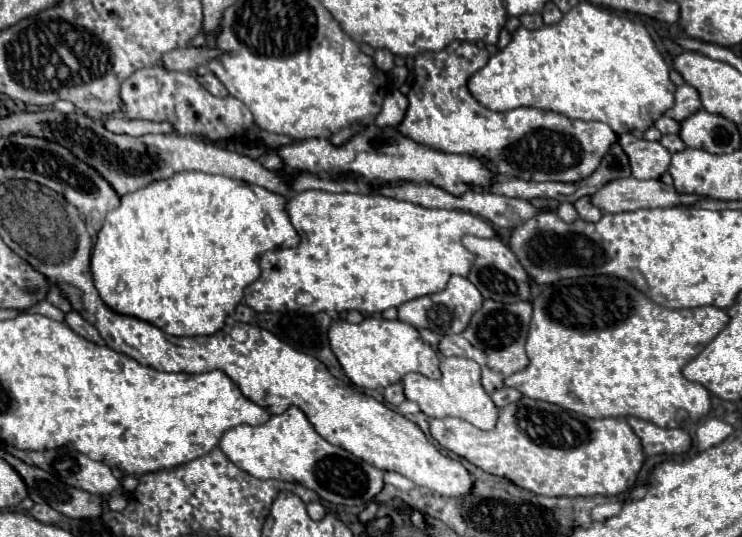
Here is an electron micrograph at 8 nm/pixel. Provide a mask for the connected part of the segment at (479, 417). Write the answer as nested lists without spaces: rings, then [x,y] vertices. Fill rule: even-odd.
[[[452,356],[452,358],[444,358],[440,362],[440,370],[442,370],[440,380],[430,380],[416,372],[406,374],[402,378],[406,398],[418,402],[420,410],[430,418],[456,416],[456,418],[462,418],[462,420],[474,424],[480,430],[492,430],[498,420],[498,408],[494,406],[492,398],[486,394],[486,390],[480,384],[480,366],[470,358]]]

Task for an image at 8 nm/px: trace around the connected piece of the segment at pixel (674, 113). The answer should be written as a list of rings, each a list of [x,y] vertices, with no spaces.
[[[684,84],[676,90],[676,102],[674,106],[666,112],[666,116],[682,122],[686,120],[688,116],[692,116],[694,112],[698,112],[702,108],[702,102],[700,102],[700,96],[698,96],[698,90]]]

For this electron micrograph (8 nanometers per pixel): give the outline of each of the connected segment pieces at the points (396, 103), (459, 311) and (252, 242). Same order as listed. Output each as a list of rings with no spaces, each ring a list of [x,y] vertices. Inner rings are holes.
[[[398,90],[390,92],[384,98],[382,112],[376,116],[376,126],[382,126],[382,128],[384,126],[398,126],[404,120],[406,108],[408,108],[408,98]]]
[[[452,276],[446,290],[442,292],[436,292],[436,294],[430,294],[430,296],[422,296],[422,298],[416,298],[416,300],[410,300],[410,302],[404,302],[400,308],[398,308],[398,318],[404,320],[406,324],[412,324],[414,328],[428,328],[440,336],[446,336],[446,334],[460,334],[470,318],[474,316],[474,312],[480,310],[482,306],[482,294],[478,292],[478,288],[468,280],[468,278],[462,278],[462,276]]]
[[[178,172],[166,180],[156,180],[136,192],[124,194],[120,200],[120,206],[114,208],[112,212],[106,214],[106,222],[102,226],[102,230],[98,232],[94,250],[92,250],[92,276],[94,276],[94,284],[96,290],[100,292],[102,300],[120,314],[128,314],[140,320],[146,320],[154,326],[158,326],[160,330],[164,330],[166,334],[172,336],[200,336],[200,334],[214,334],[224,326],[224,320],[230,312],[234,312],[236,304],[242,300],[244,296],[244,288],[248,284],[252,284],[258,276],[260,276],[260,266],[258,266],[258,258],[274,248],[294,248],[300,242],[298,232],[294,230],[294,226],[290,224],[288,212],[286,212],[286,196],[280,196],[276,192],[270,192],[262,186],[254,186],[242,180],[234,180],[228,176],[220,176],[220,174],[204,174],[204,172]]]

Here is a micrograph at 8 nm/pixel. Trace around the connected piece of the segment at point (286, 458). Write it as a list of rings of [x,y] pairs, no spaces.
[[[296,406],[288,408],[280,416],[272,416],[262,426],[240,424],[230,428],[224,432],[220,448],[238,468],[254,478],[298,482],[336,506],[366,506],[384,488],[382,470],[366,464],[344,448],[326,442],[308,422],[306,414]]]

